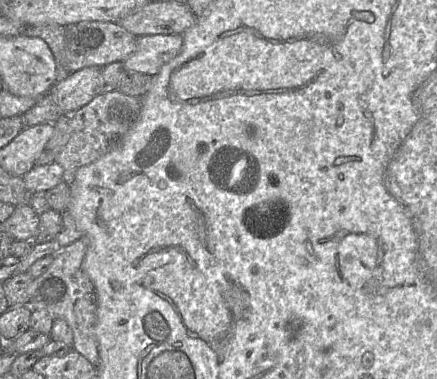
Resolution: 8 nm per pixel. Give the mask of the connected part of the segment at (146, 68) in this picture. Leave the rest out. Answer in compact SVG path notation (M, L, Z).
M182 34L139 36L134 53L122 64L125 71L140 72L152 77L180 53L182 46Z

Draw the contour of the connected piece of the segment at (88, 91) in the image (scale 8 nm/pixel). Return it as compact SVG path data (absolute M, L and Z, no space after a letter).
M86 67L58 81L47 93L63 115L72 115L96 96L102 68Z

